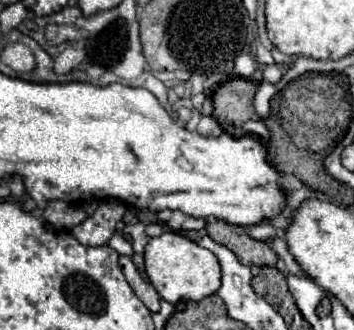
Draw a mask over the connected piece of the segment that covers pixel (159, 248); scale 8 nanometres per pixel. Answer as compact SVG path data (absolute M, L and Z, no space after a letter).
M165 230L161 236L147 242L145 270L159 296L171 304L181 300L203 300L221 288L221 266L215 254L171 230Z

